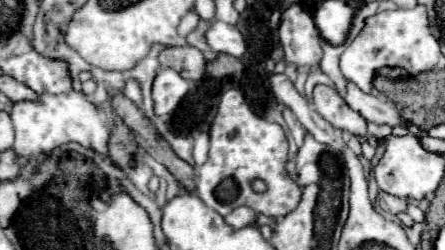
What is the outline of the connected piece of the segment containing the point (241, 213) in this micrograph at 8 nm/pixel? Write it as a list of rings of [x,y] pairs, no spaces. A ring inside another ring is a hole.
[[[237,207],[227,215],[227,221],[231,221],[231,225],[235,225],[235,229],[243,227],[243,225],[251,225],[253,221],[257,221],[257,213],[251,207]]]

